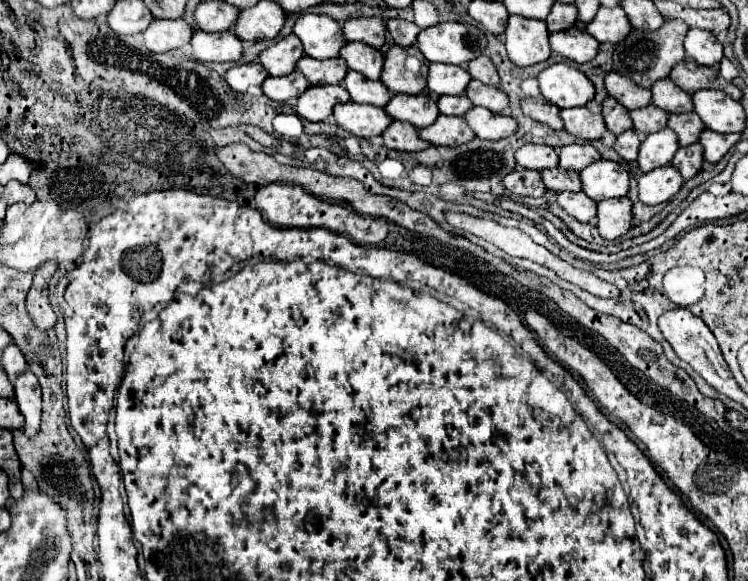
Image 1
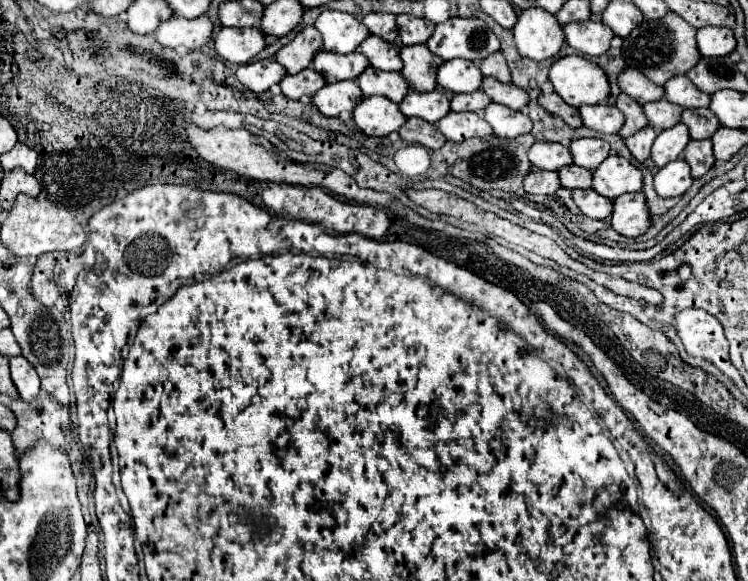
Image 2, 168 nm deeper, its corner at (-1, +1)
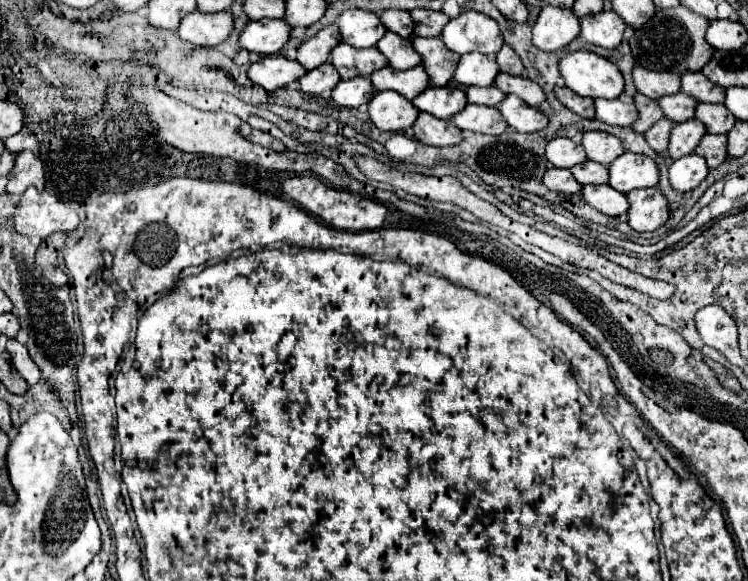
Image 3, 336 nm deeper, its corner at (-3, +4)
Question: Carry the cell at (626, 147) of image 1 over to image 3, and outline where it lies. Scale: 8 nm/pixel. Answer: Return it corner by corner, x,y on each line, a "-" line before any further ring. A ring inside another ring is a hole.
661,118
659,122
655,122
643,136
645,136
645,140
647,140
647,144
657,152
657,154
661,154
665,148
667,148
667,142
669,142
669,132
671,132
671,122
669,120
665,120
665,118

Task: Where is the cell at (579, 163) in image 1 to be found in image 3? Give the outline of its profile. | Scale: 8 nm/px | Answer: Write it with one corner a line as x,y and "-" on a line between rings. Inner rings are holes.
585,132
581,146
585,148
589,160
601,162
605,166
609,166
609,162
613,162
617,156
625,152
621,140
607,132

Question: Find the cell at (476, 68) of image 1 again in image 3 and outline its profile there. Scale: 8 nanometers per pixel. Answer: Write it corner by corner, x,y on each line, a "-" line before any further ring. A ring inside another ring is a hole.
503,44
503,48
495,54
495,60
497,60
497,64
499,64
499,70
501,72
507,72
507,74
511,74
511,76
521,76
523,74
523,64
521,64
521,60
519,60
519,56
513,52
513,48
511,46
507,46
507,44

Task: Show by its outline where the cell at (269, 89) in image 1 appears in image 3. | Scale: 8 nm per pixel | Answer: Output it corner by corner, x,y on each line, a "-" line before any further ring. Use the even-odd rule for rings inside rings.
325,62
319,68
301,76
297,82
299,82
299,90
303,94
315,94
317,96
321,92
309,92
309,90
329,90
331,92
335,88
335,84
339,82
339,74
331,62

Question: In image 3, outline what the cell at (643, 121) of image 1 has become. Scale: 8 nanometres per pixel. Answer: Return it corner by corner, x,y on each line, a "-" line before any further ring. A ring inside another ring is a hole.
671,94
671,96
663,96
657,100
657,104
661,106
665,118
669,118
671,122
685,122
687,116
693,118
695,116
695,106
697,102
693,98
689,98
687,94

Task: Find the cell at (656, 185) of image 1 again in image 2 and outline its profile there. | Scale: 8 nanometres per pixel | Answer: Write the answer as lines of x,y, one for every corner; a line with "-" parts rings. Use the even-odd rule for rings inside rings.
677,159
665,167
659,169
655,175
655,191
661,197
681,197
693,183
691,167
687,161

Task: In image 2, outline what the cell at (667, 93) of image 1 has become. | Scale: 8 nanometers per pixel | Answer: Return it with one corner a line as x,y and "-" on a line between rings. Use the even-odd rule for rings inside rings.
687,75
671,77
665,83
665,99
671,101
671,103
681,105
685,109
709,107
709,103
711,103
711,95
703,93
701,89
697,89

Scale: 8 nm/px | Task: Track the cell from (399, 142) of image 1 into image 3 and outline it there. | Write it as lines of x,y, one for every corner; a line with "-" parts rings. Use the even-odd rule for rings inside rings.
419,114
413,124
413,134
419,142
429,146
453,146
459,144
463,134
449,120
439,120
429,114

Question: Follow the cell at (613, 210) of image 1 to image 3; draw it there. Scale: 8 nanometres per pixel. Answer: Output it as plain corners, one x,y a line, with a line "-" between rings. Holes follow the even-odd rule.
641,188
627,192
629,212
627,224
637,232
653,232
665,224
669,218
667,200
659,192
659,188

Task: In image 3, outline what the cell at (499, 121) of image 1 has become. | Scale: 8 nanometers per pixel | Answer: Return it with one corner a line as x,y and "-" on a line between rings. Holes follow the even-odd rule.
507,96
499,104
499,112
505,122
517,132
537,132
549,122
545,114
541,114
537,108
525,106
525,102
521,102
521,98
517,96

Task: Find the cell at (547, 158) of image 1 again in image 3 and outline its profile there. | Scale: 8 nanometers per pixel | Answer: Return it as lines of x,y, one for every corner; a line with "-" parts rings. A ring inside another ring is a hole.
553,138
545,146
545,158
555,168
573,168
581,160
587,160
585,150
581,144
575,144
569,138

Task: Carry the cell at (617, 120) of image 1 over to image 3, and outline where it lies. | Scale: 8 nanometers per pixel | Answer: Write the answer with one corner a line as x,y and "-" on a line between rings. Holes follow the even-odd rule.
635,94
635,98
633,98
633,102
635,102
635,106
637,106
637,112
639,112
639,118
631,124
631,128
635,130
635,132
647,132
659,118
663,118
663,112
661,112
661,108
657,106
657,102
655,100
651,100
651,98
645,98
643,94

